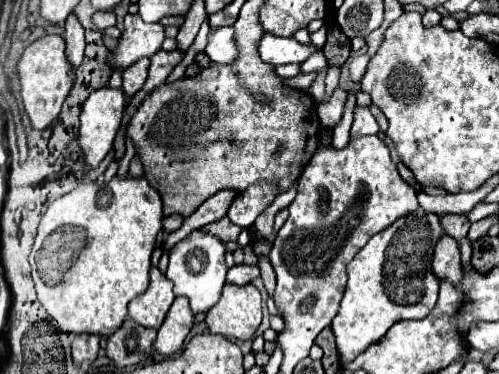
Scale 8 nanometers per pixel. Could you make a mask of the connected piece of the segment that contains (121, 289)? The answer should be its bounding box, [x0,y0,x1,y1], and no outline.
[30,175,162,337]

